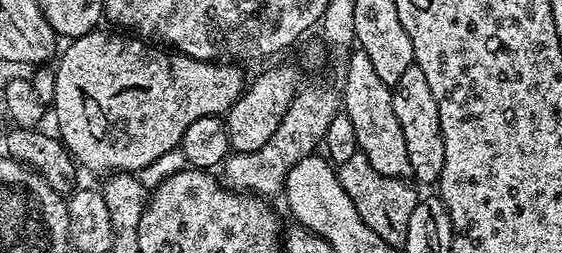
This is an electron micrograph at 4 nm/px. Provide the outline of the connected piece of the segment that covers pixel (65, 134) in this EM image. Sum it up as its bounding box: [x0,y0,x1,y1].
[52,30,244,173]

